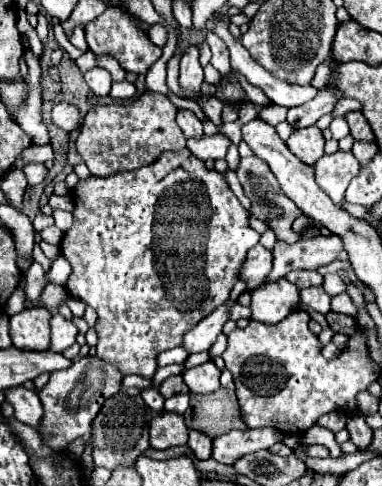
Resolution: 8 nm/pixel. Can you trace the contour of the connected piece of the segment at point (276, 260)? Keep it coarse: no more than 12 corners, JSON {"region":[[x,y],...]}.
{"region":[[317,235],[295,245],[277,241],[275,283],[293,269],[315,271],[335,261],[343,241]]}

